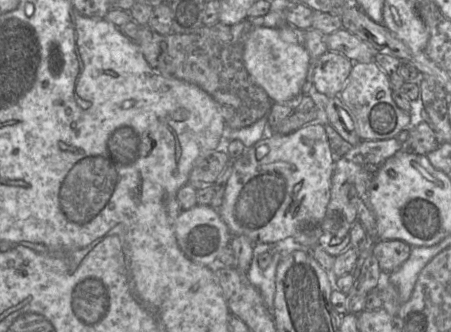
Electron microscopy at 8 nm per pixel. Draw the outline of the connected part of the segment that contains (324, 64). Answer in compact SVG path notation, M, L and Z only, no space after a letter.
M327 50L318 59L313 88L324 99L339 96L351 73L353 62L339 52Z

